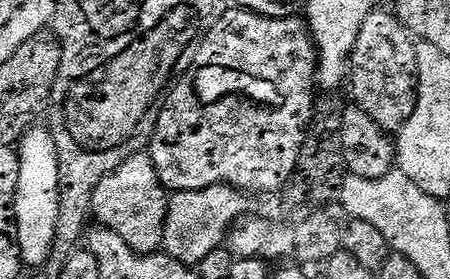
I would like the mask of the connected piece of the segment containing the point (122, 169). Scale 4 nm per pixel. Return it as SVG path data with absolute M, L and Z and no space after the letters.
M150 155L124 159L115 172L108 171L105 176L93 193L93 208L95 204L98 223L119 234L136 253L158 253L163 243L169 192L158 180Z

